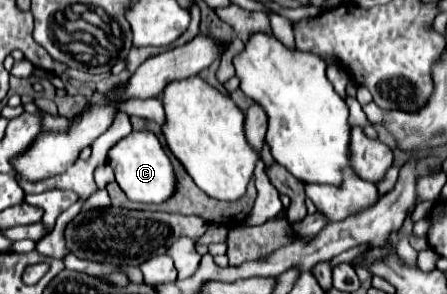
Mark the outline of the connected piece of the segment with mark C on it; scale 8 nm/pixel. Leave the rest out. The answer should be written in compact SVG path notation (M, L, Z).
M132 130L128 138L122 138L118 146L108 152L108 164L112 164L116 182L132 202L160 204L174 194L174 174L168 156L164 154L158 138L148 130Z

